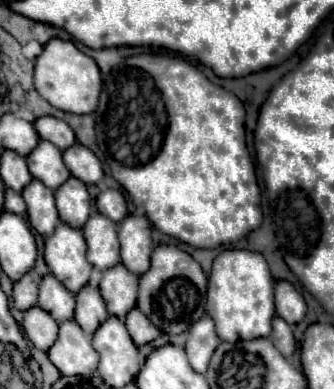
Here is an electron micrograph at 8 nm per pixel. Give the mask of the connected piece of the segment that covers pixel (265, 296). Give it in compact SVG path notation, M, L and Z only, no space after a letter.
M224 250L216 256L208 278L206 312L214 318L216 332L222 340L234 342L270 336L274 318L274 280L260 252Z

